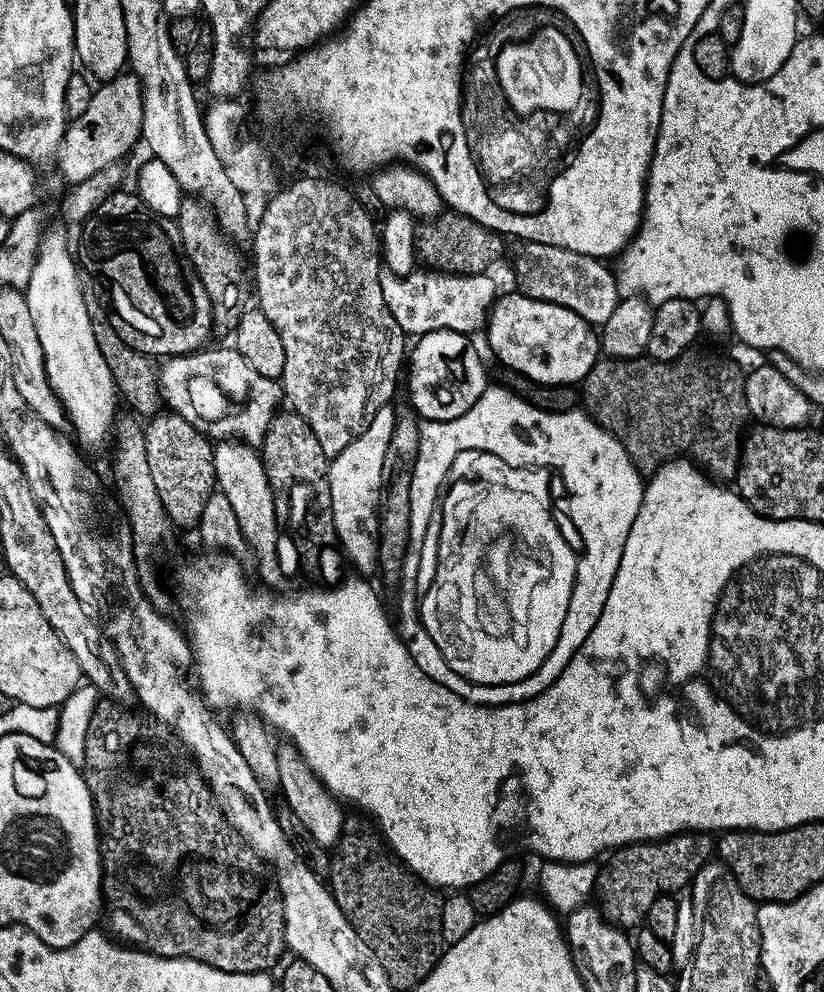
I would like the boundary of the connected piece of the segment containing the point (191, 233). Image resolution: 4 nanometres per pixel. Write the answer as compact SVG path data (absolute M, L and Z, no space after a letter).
M199 198L181 199L174 219L182 234L184 252L192 261L202 286L206 286L206 294L218 302L219 311L221 308L224 312L235 313L241 307L239 304L243 302L244 295L250 292L250 272L244 269L244 260L236 249L239 247L220 231L215 212Z

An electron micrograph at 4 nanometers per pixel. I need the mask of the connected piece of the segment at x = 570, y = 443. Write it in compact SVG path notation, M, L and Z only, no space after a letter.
M489 386L466 414L425 423L424 435L418 442L414 478L410 482L410 514L413 518L430 515L435 506L437 509L442 492L440 486L448 480L450 462L454 462L462 450L498 454L502 462L517 466L541 464L544 468L557 468L568 491L568 516L584 543L584 556L582 552L576 561L576 581L570 602L563 605L564 617L558 620L558 638L552 640L552 648L544 652L544 660L540 660L532 672L516 676L516 680L484 682L480 693L483 703L493 706L501 702L521 704L523 700L539 696L555 682L578 646L586 642L586 634L594 630L594 622L598 622L606 606L610 586L614 586L614 574L618 574L618 562L622 562L622 550L626 550L630 526L634 526L638 506L644 497L645 481L630 454L626 454L622 442L618 442L614 434L606 431L587 412L538 410L509 388Z

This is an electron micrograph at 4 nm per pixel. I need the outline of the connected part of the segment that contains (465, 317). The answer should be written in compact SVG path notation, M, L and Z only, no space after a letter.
M413 270L408 276L381 275L382 294L394 322L412 338L425 336L427 332L454 330L465 334L476 334L485 327L488 313L498 299L496 284L491 275L457 276L439 270Z

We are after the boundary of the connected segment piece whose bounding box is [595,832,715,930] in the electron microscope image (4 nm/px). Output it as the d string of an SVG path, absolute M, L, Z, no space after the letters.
M704 832L680 833L659 842L627 844L615 849L599 867L596 879L595 893L601 900L600 909L605 920L624 930L639 927L656 897L687 889L700 868L711 861L714 851L713 835Z

